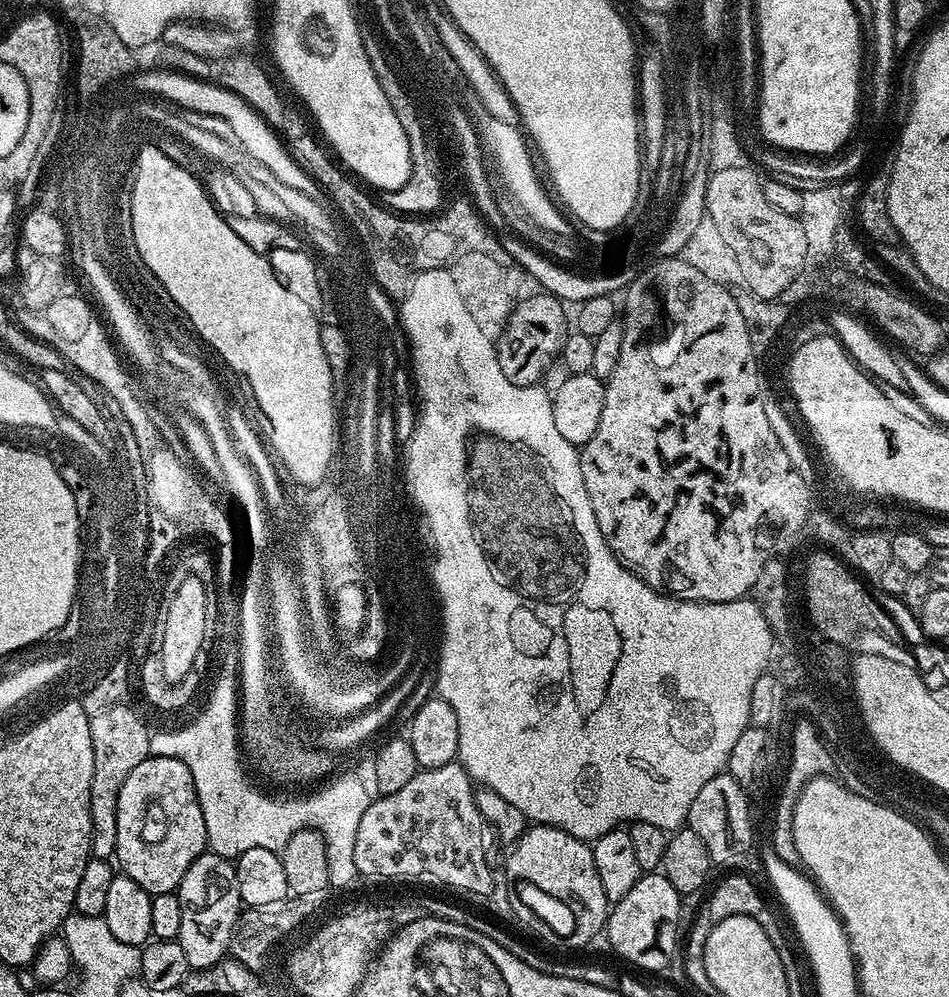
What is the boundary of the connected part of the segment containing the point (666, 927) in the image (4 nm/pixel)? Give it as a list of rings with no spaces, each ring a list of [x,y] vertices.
[[[641,875],[630,894],[611,905],[606,923],[611,951],[648,972],[663,973],[670,958],[678,952],[676,931],[680,928],[680,900],[681,893],[670,886],[664,875]]]

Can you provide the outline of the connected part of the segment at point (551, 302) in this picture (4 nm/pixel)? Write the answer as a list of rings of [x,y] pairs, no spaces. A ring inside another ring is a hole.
[[[541,294],[526,298],[522,306],[518,306],[509,314],[504,332],[498,337],[496,357],[498,366],[502,366],[502,374],[510,382],[539,385],[544,378],[544,372],[559,357],[560,345],[564,342],[565,305],[556,297]]]

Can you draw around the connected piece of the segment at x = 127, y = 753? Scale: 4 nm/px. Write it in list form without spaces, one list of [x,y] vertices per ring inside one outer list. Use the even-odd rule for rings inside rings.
[[[127,703],[114,705],[116,712],[105,710],[100,720],[90,719],[90,742],[94,746],[94,778],[90,778],[90,822],[92,823],[92,856],[111,861],[118,842],[118,794],[122,782],[130,778],[130,770],[147,760],[150,728]]]

